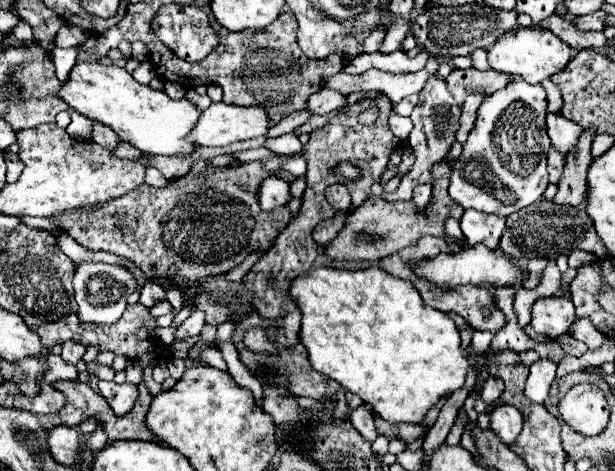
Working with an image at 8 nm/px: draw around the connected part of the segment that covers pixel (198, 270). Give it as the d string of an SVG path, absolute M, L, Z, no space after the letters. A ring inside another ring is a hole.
M262 161L236 167L214 167L208 163L206 169L174 179L164 189L140 185L140 189L124 197L76 207L72 213L56 213L54 223L90 251L108 251L130 259L148 279L172 277L182 283L196 283L206 277L228 273L254 251L268 251L278 233L288 225L288 205L268 213L258 211L256 215L256 201L250 199L250 193L256 193L260 181L270 175L288 183L296 181L296 177L284 169L266 171ZM250 217L254 219L252 231ZM118 221L128 227L126 235L114 225Z

